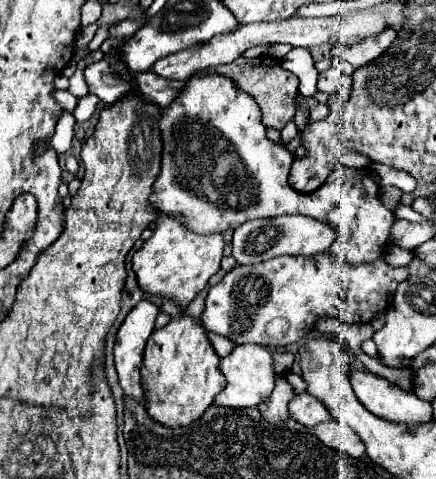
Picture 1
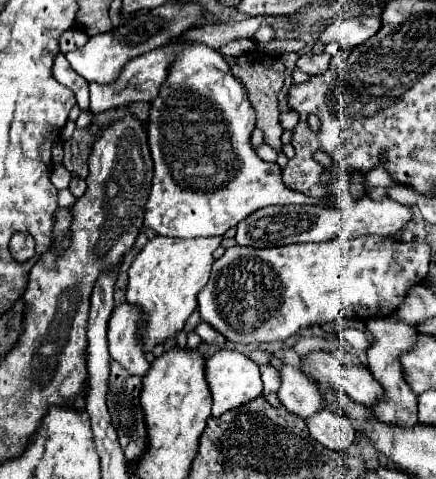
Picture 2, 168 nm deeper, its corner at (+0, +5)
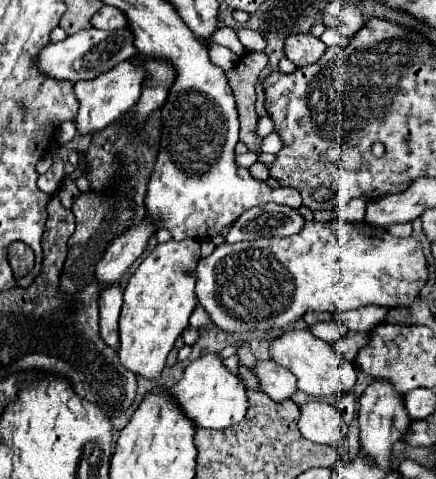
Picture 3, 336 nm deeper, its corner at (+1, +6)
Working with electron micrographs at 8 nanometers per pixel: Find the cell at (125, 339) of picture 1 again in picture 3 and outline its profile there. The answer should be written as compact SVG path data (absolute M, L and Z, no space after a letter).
M118 284L110 286L100 294L100 336L114 350L120 348L120 336L118 336L120 308L122 308L122 296L118 294Z

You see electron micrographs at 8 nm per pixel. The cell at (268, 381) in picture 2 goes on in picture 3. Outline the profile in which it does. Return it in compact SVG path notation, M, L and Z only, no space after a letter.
M240 342L238 344L240 348L238 348L238 356L240 356L240 360L242 360L242 364L246 366L246 368L250 368L250 370L254 370L254 366L256 366L256 356L248 350L248 346L244 346L244 342Z

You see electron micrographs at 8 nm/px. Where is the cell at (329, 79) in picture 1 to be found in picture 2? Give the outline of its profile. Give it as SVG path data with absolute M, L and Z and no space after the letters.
M325 51L323 53L303 53L299 57L299 61L297 61L299 69L305 71L307 75L321 75L321 73L325 73L329 63L331 63L331 55L325 53Z

